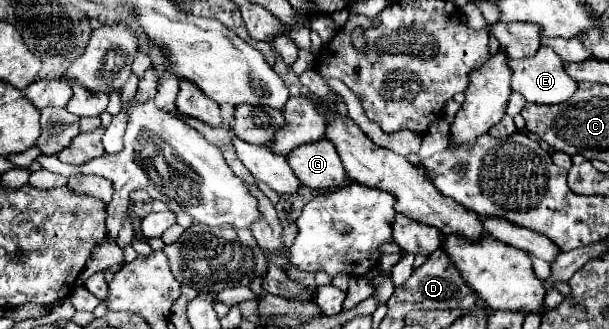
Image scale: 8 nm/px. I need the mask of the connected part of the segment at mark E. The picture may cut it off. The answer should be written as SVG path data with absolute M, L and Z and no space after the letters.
M540 47L540 51L532 59L508 59L508 63L512 67L512 91L522 93L528 103L538 103L538 105L564 103L578 89L578 83L566 73L564 61L550 47Z

